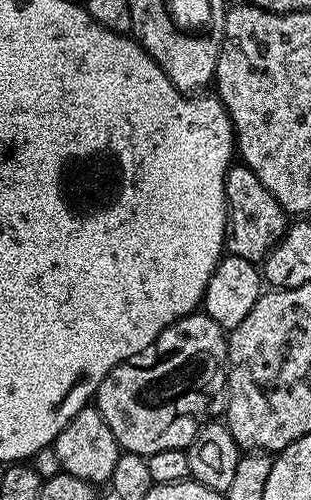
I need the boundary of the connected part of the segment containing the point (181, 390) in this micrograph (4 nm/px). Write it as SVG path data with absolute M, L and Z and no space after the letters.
M194 311L181 317L175 324L167 326L142 353L131 355L119 363L99 383L95 408L107 419L111 435L115 435L118 445L127 453L138 453L148 458L155 451L188 449L191 439L214 416L213 408L224 406L227 400L227 366L229 363L229 343L226 330L215 323L203 311Z

